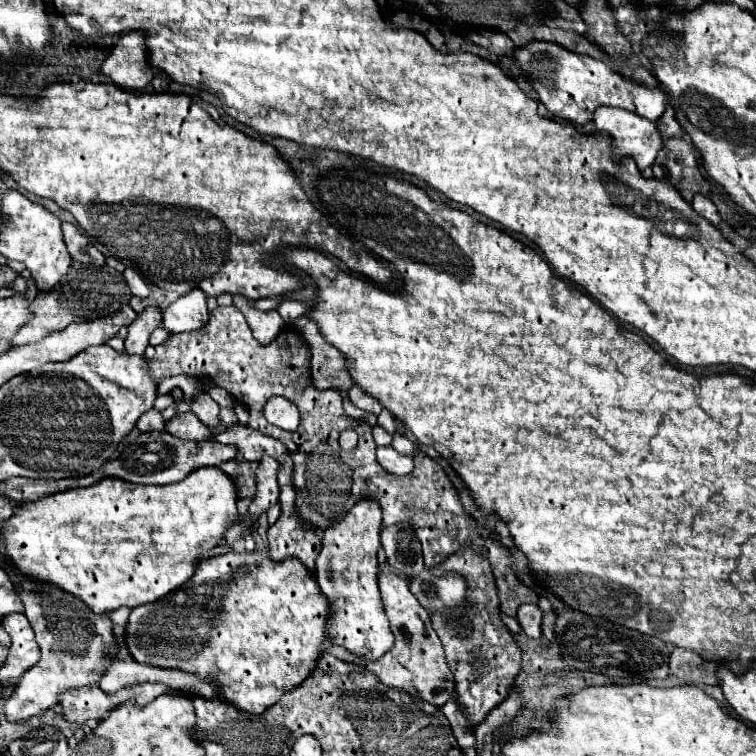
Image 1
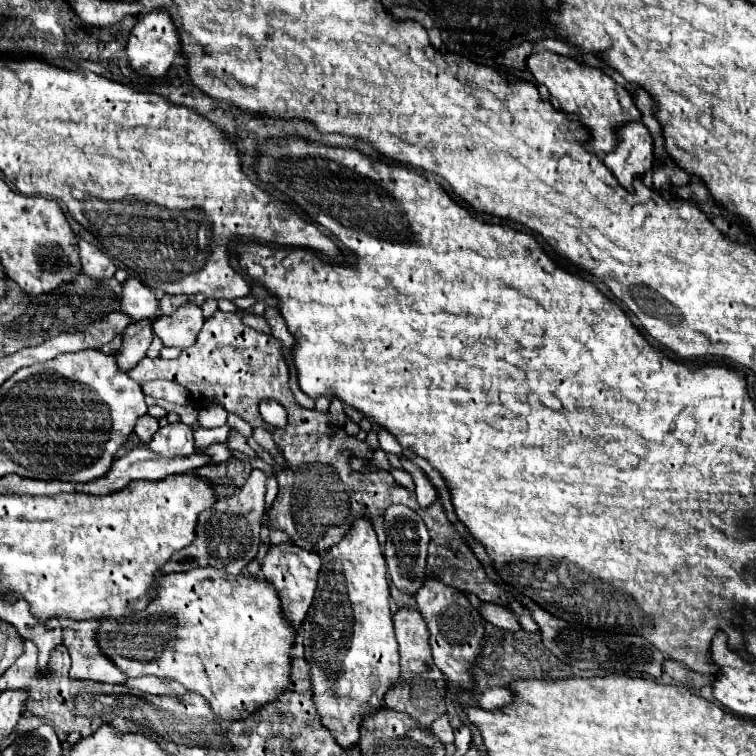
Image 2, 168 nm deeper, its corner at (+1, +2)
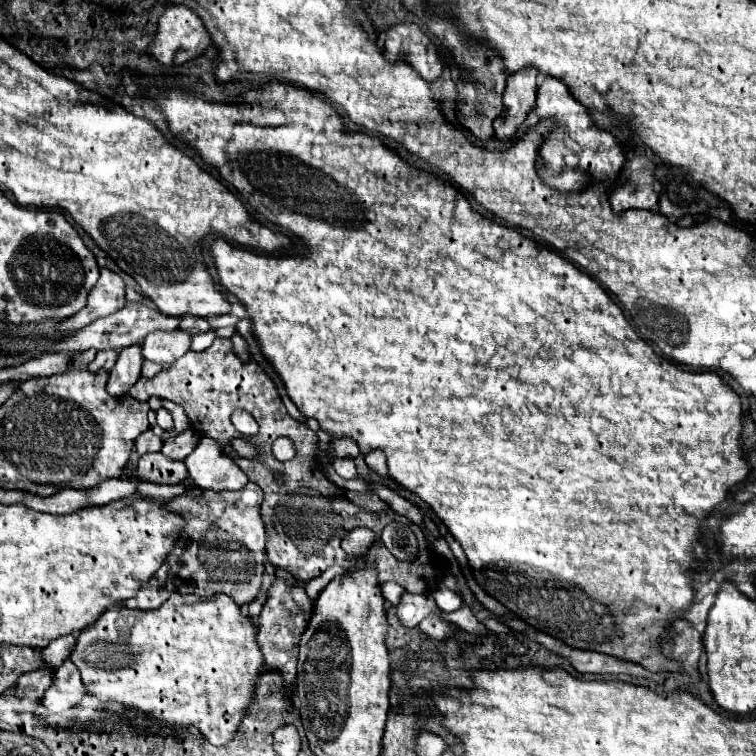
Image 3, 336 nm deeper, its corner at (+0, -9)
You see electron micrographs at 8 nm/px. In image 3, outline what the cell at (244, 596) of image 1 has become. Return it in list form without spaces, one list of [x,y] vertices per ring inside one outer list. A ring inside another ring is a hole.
[[[215,595],[179,607],[165,601],[153,611],[119,607],[105,611],[93,627],[87,627],[79,635],[71,661],[81,671],[85,691],[95,695],[101,703],[121,703],[161,725],[193,725],[211,745],[225,745],[233,739],[243,711],[249,707],[255,679],[263,669],[255,637],[257,627],[253,625],[253,619],[243,615],[237,603],[227,595]]]

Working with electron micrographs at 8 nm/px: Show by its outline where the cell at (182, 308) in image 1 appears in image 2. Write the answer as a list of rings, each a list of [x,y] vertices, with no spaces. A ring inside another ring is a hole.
[[[186,302],[180,308],[176,308],[174,314],[158,316],[152,322],[152,330],[164,342],[164,346],[188,348],[194,344],[202,324],[202,308],[196,302]]]

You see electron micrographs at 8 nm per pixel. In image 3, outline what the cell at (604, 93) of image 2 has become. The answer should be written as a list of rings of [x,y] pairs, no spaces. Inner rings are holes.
[[[553,77],[543,79],[537,89],[535,115],[539,123],[553,121],[556,125],[537,151],[537,173],[547,187],[557,189],[559,193],[569,193],[583,191],[593,180],[608,185],[615,183],[626,161],[625,151],[613,135],[595,127],[585,107],[569,95],[569,89],[561,81]]]

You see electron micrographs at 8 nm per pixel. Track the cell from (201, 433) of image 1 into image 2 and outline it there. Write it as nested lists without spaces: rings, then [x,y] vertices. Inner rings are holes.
[[[182,422],[166,424],[152,436],[148,446],[160,456],[190,456],[196,450],[192,432],[194,430]]]

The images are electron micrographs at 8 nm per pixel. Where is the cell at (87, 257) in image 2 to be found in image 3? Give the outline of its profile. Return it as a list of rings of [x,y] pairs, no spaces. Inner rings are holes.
[[[101,269],[101,277],[99,277],[97,285],[89,293],[87,307],[83,307],[77,315],[63,321],[59,325],[59,331],[63,333],[63,331],[81,329],[99,317],[113,315],[115,311],[123,309],[125,303],[127,303],[125,301],[125,281],[117,273],[113,273],[109,269]]]

